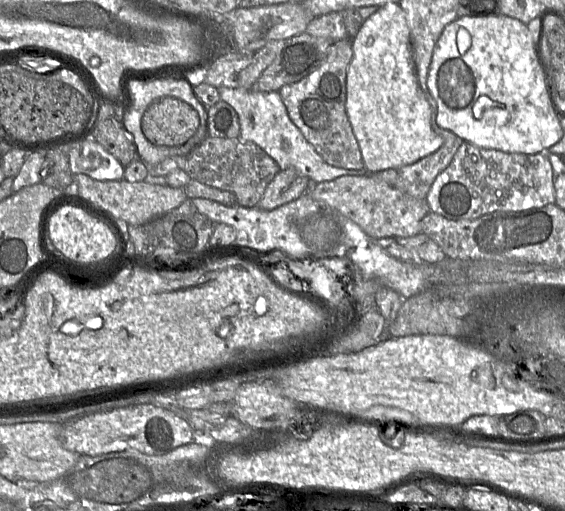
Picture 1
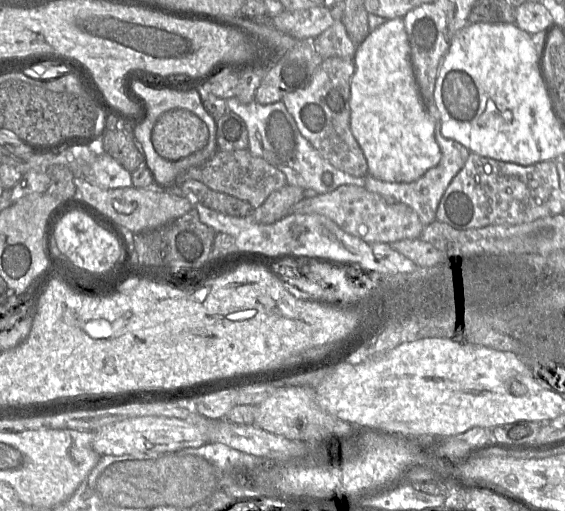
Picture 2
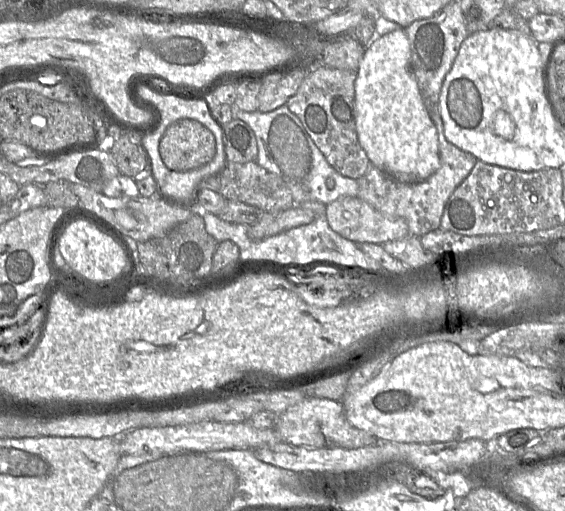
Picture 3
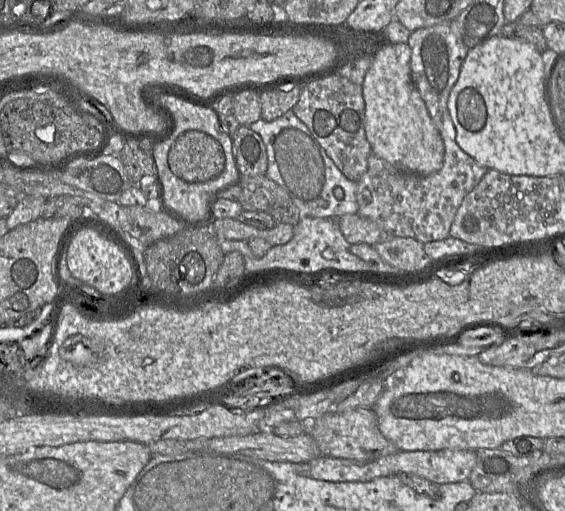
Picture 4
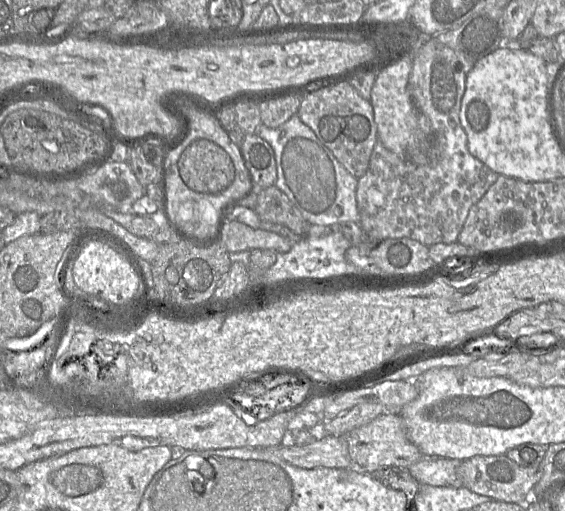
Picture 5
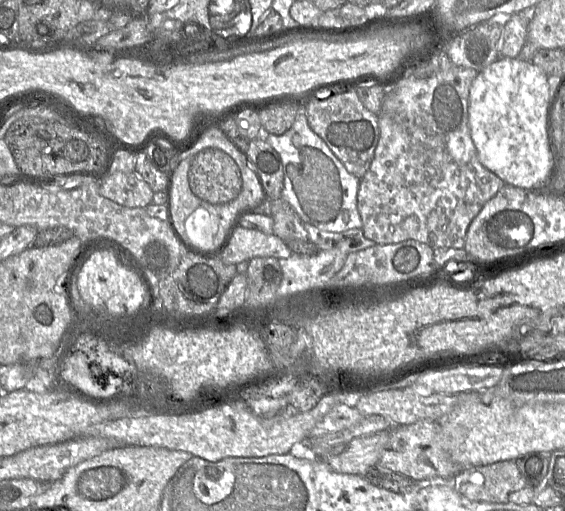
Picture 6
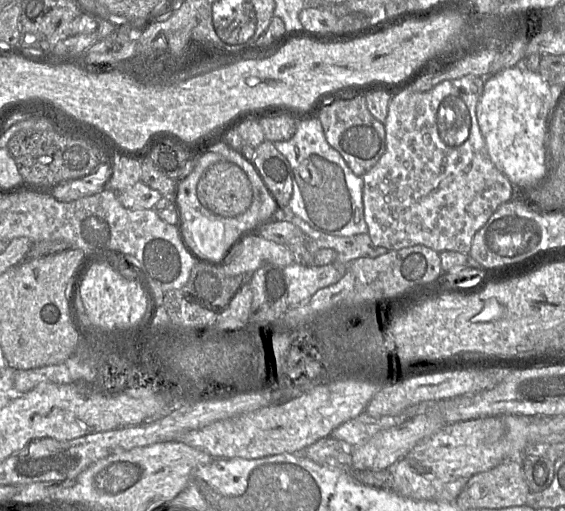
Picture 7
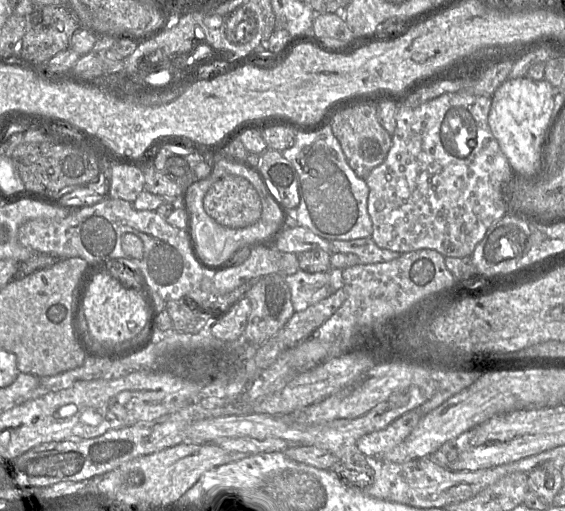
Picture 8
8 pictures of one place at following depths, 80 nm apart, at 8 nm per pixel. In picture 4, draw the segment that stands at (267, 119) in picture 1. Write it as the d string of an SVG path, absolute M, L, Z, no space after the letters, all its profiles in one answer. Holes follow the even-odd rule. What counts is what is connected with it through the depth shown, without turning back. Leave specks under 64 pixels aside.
M292 110L267 122L262 118L249 126L259 134L266 146L268 167L266 175L281 186L297 206L301 218L339 218L345 214L358 213L357 182L348 179L320 146L307 126Z

